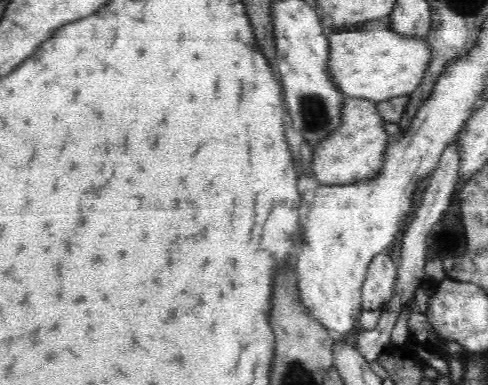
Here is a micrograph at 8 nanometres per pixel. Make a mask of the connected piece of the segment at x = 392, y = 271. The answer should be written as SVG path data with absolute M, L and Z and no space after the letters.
M387 251L380 252L368 266L361 292L363 310L381 310L392 298L398 274L397 263Z

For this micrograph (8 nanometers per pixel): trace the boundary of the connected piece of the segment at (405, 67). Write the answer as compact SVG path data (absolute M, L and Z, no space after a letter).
M390 15L350 29L336 30L328 38L328 70L345 98L376 102L412 94L427 74L432 49L423 37L400 35L389 26Z

